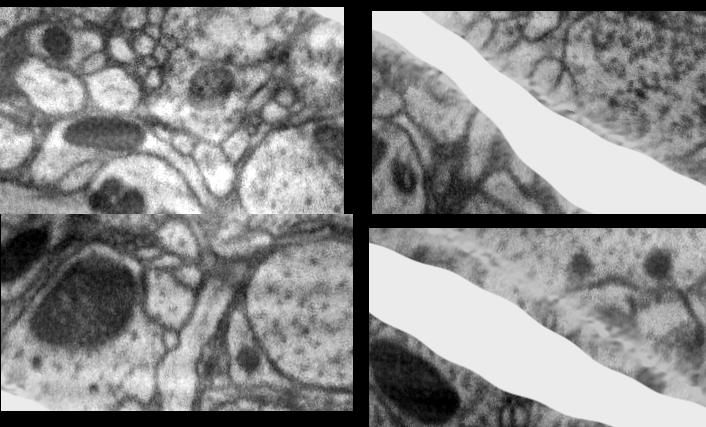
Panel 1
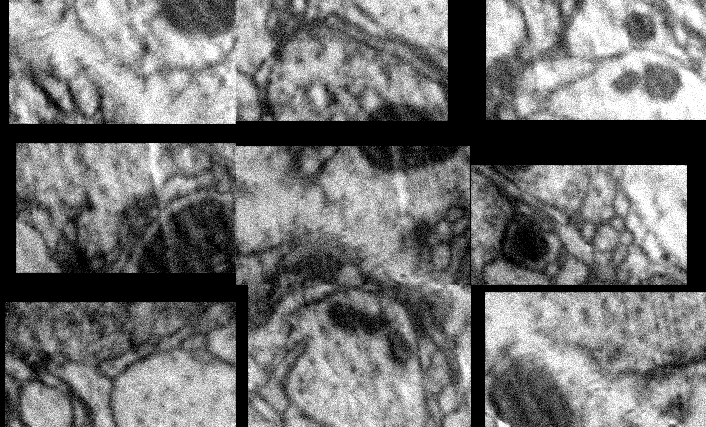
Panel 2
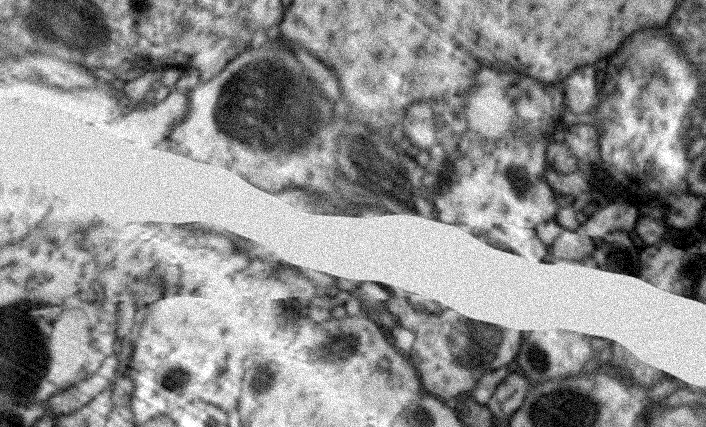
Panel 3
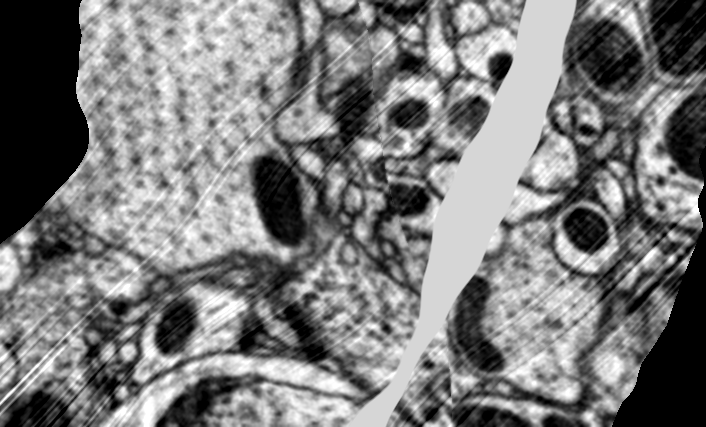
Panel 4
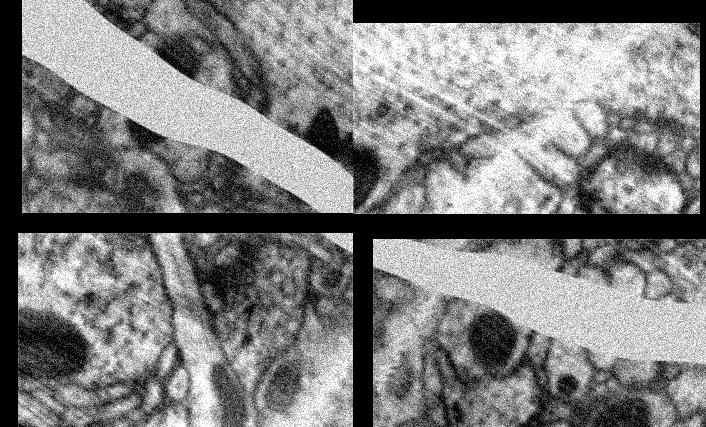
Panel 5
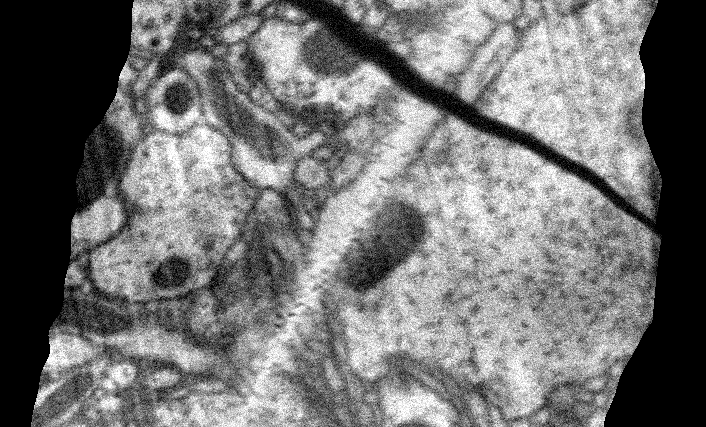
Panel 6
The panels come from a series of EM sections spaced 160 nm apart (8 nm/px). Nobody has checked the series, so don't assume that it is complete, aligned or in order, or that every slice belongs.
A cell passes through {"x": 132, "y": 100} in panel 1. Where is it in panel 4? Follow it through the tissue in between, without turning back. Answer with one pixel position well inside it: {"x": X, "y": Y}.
{"x": 470, "y": 17}

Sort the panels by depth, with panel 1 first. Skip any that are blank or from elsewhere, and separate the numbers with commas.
1, 2, 3, 4, 5, 6

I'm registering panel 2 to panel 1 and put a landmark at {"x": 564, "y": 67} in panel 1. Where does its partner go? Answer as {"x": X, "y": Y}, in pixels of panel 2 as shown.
{"x": 266, "y": 106}

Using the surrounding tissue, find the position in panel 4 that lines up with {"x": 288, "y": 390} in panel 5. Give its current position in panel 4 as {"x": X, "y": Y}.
{"x": 481, "y": 356}

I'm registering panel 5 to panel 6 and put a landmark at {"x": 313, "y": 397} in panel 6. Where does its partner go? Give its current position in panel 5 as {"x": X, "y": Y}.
{"x": 157, "y": 246}

